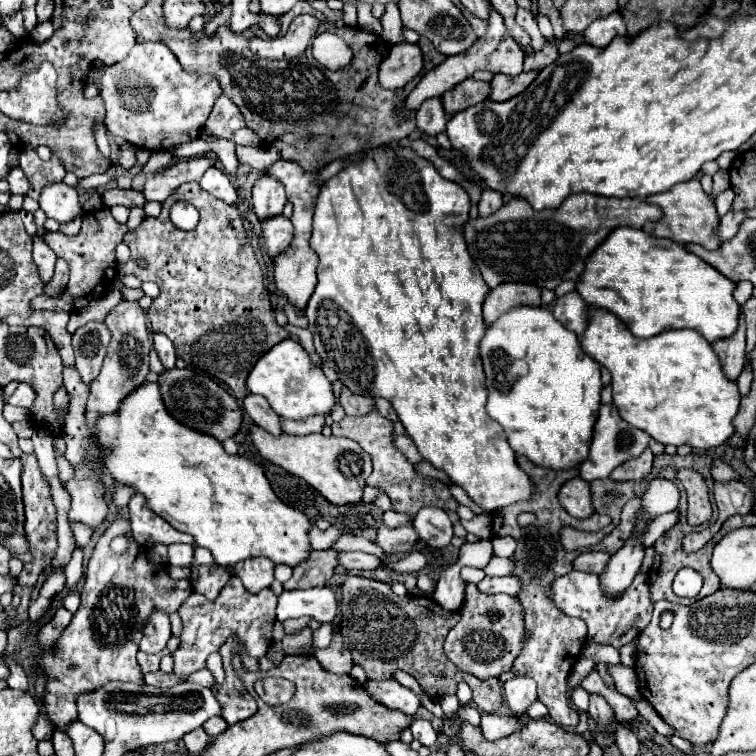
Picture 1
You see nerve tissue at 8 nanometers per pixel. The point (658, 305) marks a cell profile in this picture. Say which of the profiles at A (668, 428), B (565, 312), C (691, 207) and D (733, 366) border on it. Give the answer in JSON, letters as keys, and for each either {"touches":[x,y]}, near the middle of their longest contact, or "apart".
{"A":{"touches":[652,335]},"B":{"touches":[582,297]},"C":{"touches":[662,237]},"D":{"touches":[732,333]}}

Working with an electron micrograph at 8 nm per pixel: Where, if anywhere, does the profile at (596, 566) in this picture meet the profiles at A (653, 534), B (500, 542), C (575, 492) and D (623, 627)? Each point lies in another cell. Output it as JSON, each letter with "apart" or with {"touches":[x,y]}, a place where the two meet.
{"A":"apart","B":"apart","C":"apart","D":{"touches":[585,571]}}

